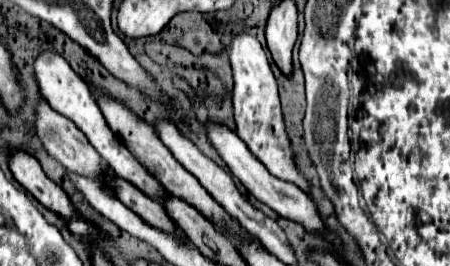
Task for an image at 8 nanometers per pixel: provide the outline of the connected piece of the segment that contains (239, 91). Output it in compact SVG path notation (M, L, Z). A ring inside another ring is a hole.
M247 33L237 35L229 51L229 61L233 67L233 79L235 79L235 87L233 87L235 133L243 139L249 151L267 167L271 175L275 175L277 179L295 183L305 193L311 193L311 183L305 179L301 171L297 171L291 141L285 131L285 121L283 121L279 93L277 93L277 81L273 77L273 71L269 67L269 61L261 43Z

